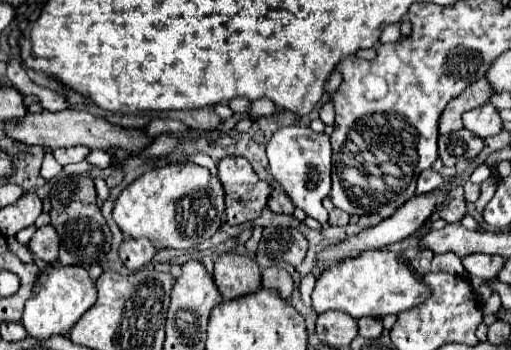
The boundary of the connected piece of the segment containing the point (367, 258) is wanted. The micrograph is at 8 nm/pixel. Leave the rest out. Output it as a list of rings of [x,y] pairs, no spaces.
[[[368,251],[360,257],[348,257],[338,263],[338,267],[324,269],[316,279],[316,287],[312,293],[312,307],[316,313],[324,313],[330,309],[344,311],[354,319],[360,317],[376,317],[382,319],[390,313],[400,313],[404,309],[412,309],[432,297],[428,285],[418,281],[414,271],[404,265],[404,261],[392,251]]]

